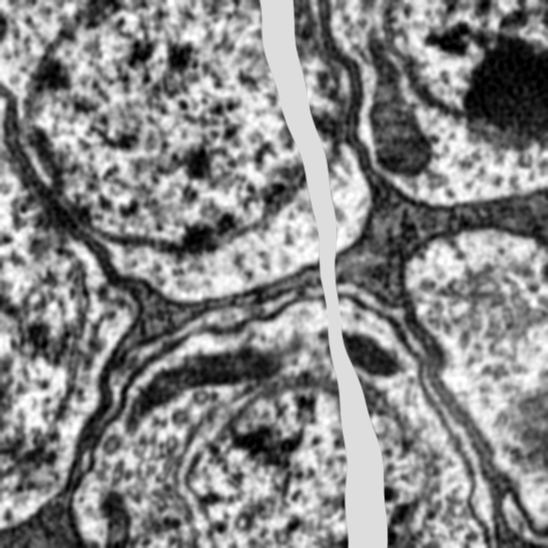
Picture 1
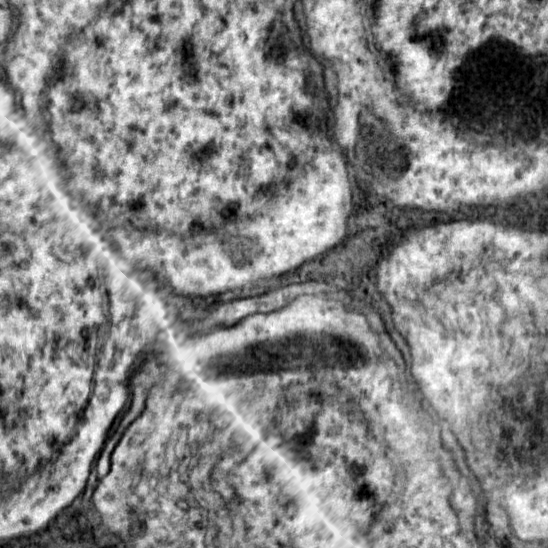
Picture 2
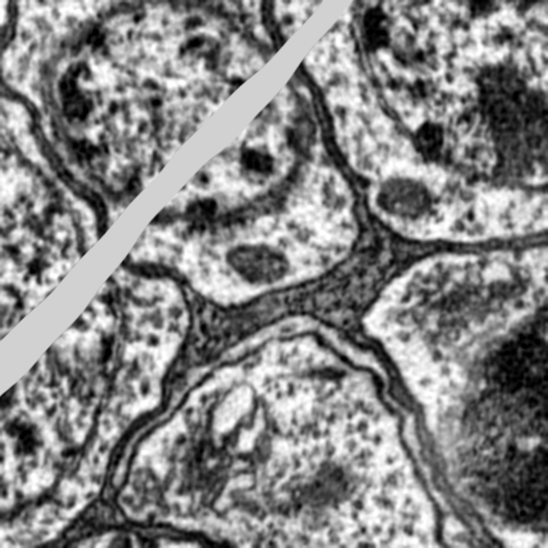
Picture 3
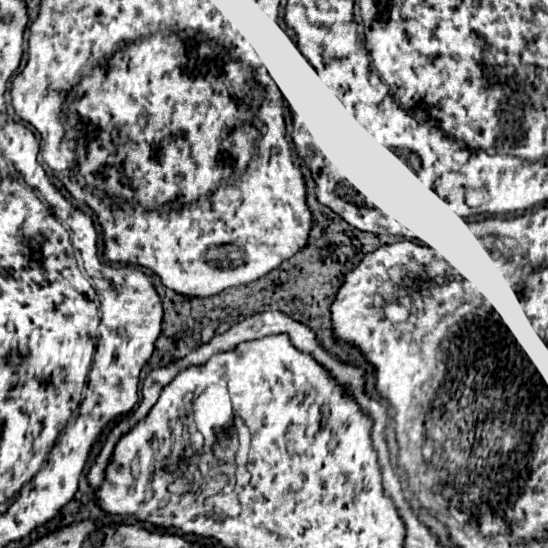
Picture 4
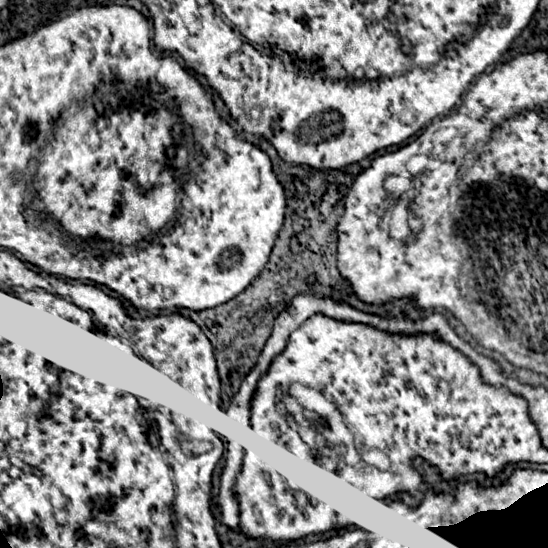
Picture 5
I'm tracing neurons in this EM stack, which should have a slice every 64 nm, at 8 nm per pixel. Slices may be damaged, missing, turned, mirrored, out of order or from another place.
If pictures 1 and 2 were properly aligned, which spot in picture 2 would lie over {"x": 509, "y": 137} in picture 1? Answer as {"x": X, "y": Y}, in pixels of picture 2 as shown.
{"x": 494, "y": 134}

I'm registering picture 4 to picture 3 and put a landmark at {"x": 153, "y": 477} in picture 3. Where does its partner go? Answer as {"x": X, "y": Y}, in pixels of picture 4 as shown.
{"x": 126, "y": 477}

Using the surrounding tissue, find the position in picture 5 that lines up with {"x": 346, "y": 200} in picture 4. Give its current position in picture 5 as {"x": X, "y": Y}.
{"x": 312, "y": 141}

